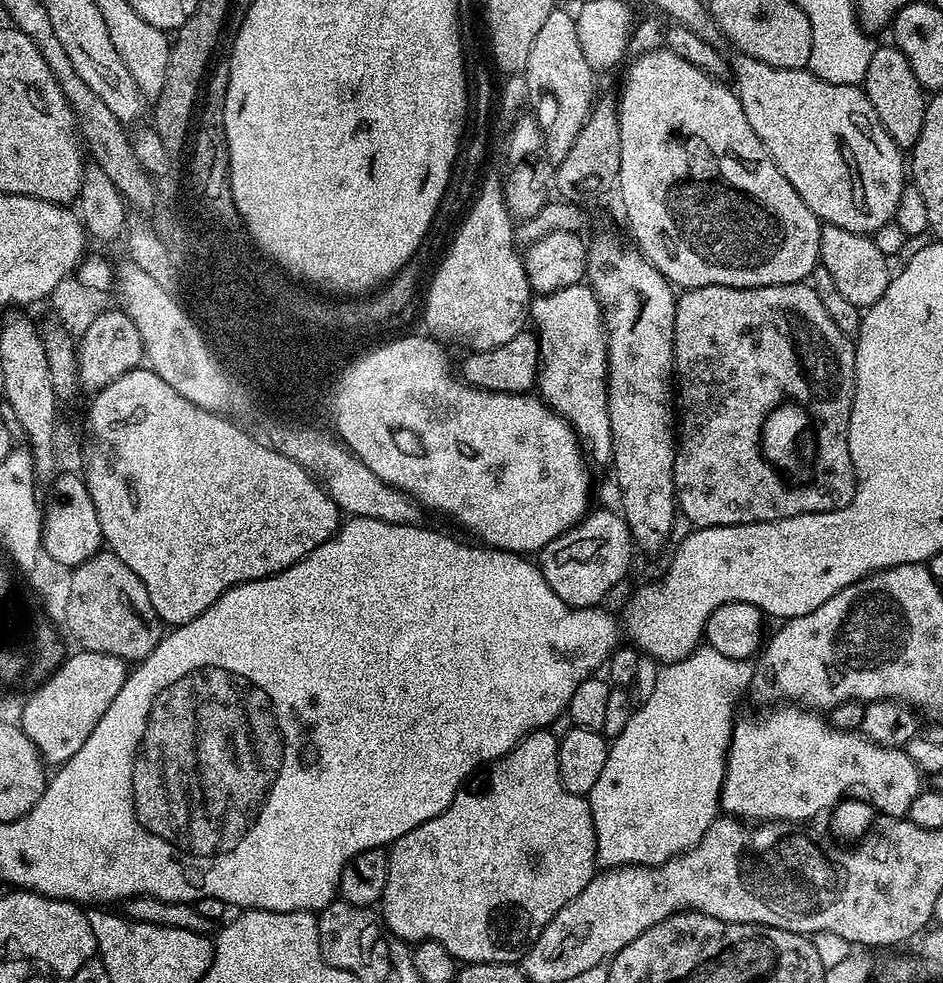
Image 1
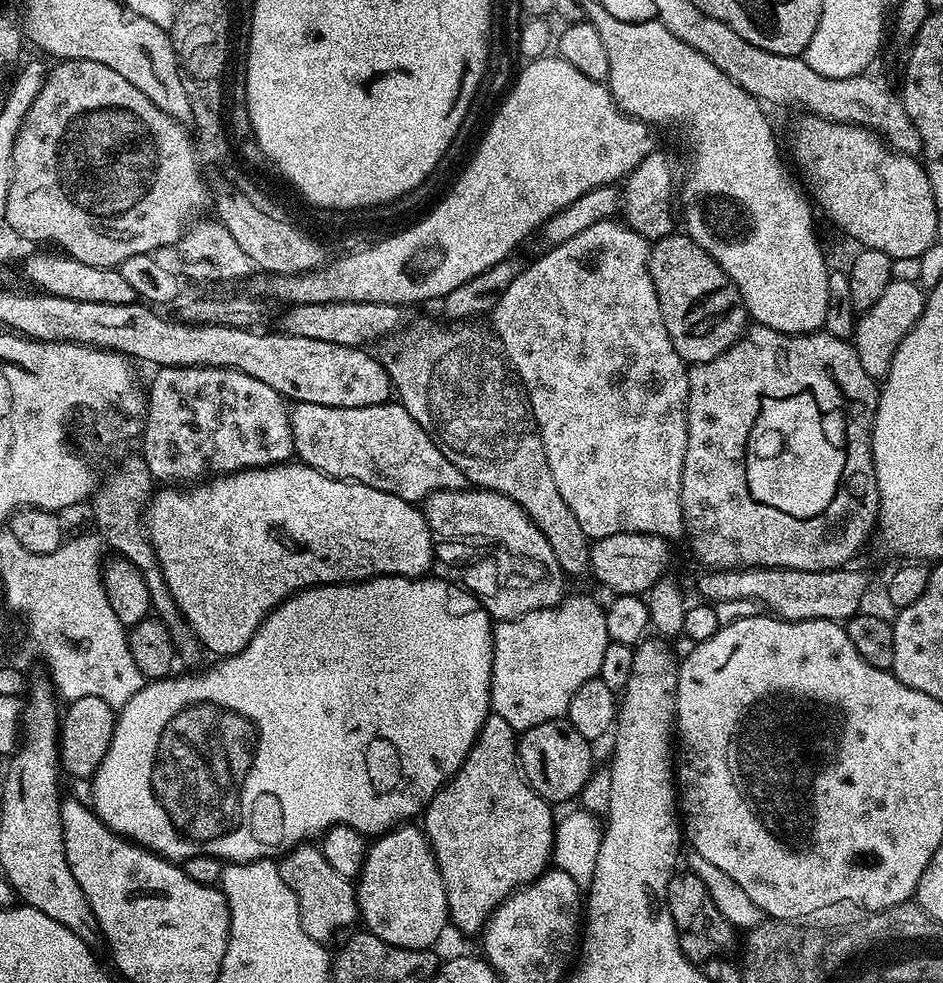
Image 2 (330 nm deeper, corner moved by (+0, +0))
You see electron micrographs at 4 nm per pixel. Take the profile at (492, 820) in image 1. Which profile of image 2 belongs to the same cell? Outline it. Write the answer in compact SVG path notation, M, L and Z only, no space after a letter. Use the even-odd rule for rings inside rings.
M494 714L488 715L462 767L459 768L455 776L451 777L451 779L445 783L444 787L437 792L436 796L428 803L427 808L425 808L422 813L422 821L424 820L424 824L422 823L422 831L428 838L428 844L432 847L436 865L442 874L442 882L444 883L446 898L448 899L448 914L453 929L456 927L460 932L479 933L487 923L488 917L504 899L511 895L512 892L515 892L515 890L522 889L525 884L529 884L543 875L552 860L552 843L556 837L557 821L554 819L554 816L552 820L552 808L553 805L549 803L549 801L543 800L542 797L531 788L518 767L517 732L512 729L510 722L506 722L506 718L498 718Z

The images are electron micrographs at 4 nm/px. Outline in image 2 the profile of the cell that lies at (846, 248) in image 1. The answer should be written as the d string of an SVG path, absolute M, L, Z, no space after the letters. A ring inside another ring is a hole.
M894 278L890 286L886 286L882 298L878 298L878 302L870 306L870 310L859 313L854 333L854 347L858 354L858 362L862 362L862 370L866 370L868 376L873 378L887 376L896 347L918 322L925 299L925 289L921 288L917 281Z

